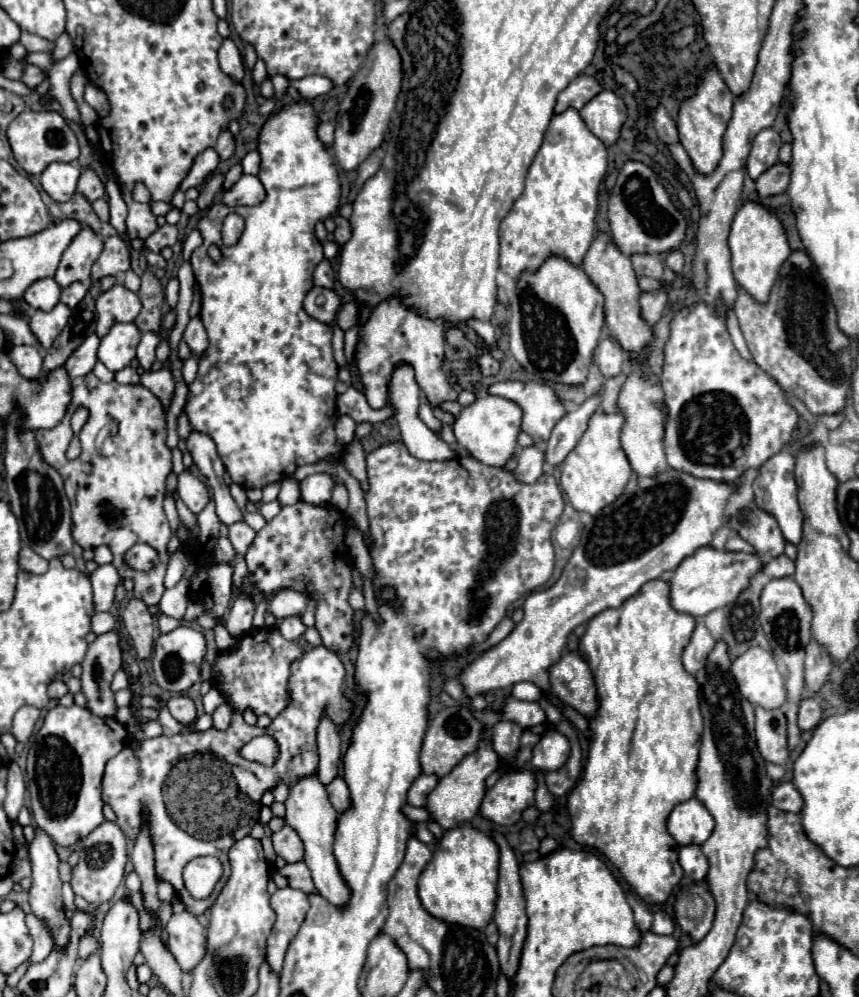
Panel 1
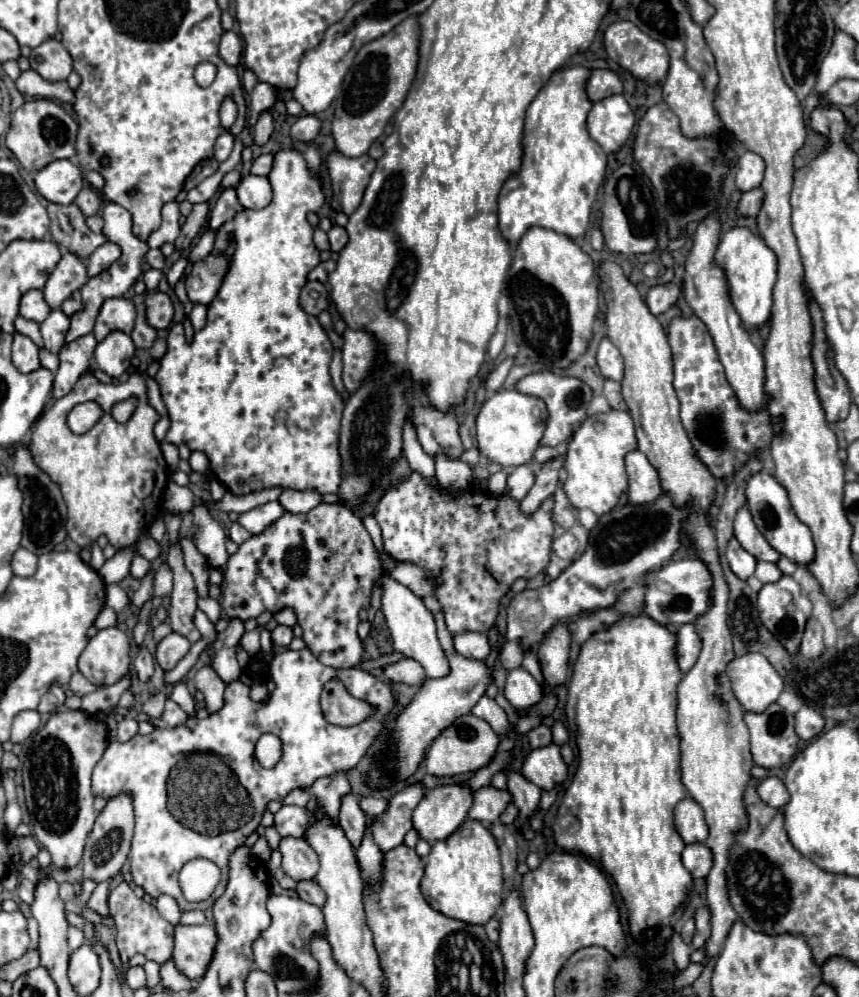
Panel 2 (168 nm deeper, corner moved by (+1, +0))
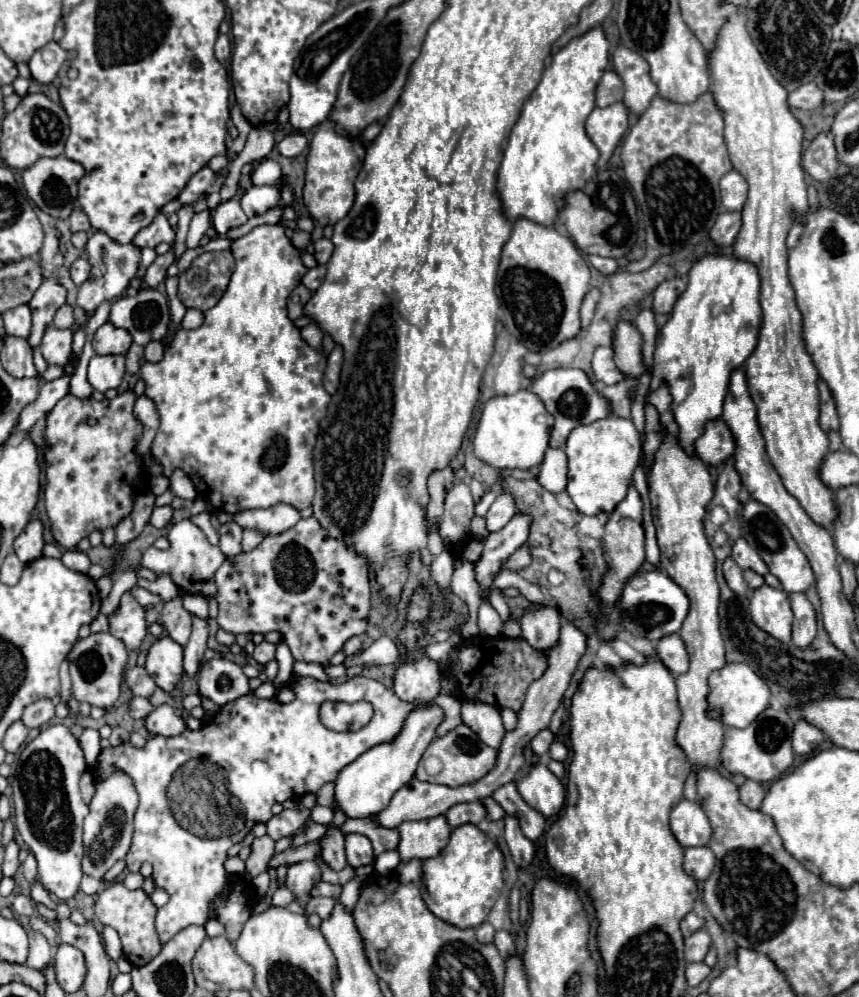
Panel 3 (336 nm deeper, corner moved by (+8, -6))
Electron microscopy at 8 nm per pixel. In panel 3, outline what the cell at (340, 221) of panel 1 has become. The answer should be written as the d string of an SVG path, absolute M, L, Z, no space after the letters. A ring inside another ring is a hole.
M322 237L322 239L318 239L314 243L314 257L316 257L318 263L328 263L332 251L334 251L334 243L330 239L326 239L326 237Z

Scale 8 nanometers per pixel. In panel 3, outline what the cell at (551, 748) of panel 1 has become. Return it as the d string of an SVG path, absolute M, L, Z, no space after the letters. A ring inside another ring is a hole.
M536 763L534 767L530 767L526 775L516 783L522 799L544 817L552 817L562 809L566 791L560 779L544 763Z

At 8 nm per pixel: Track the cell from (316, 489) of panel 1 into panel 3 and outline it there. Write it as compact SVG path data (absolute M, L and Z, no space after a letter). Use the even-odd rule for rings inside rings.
M278 503L268 509L250 509L236 513L236 523L240 527L256 527L264 535L276 535L300 521L300 511L288 503Z

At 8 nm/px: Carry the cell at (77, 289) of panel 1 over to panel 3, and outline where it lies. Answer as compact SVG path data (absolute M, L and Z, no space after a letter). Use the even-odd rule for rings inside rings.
M62 305L56 315L54 315L54 321L52 325L58 327L58 329L70 329L74 323L74 309L70 305Z

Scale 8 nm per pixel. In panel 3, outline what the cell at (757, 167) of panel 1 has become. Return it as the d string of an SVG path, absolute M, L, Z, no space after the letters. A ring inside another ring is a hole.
M732 169L720 179L720 191L722 191L724 207L728 211L740 211L742 205L746 203L748 183L736 169Z

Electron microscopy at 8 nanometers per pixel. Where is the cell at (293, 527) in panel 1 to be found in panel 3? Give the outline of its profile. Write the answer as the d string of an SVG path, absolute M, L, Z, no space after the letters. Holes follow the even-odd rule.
M316 517L300 519L292 529L280 535L266 535L256 549L230 557L230 563L232 567L220 567L216 571L216 599L220 607L216 621L228 633L278 631L296 661L328 667L334 653L338 653L352 635L362 635L368 627L368 615L372 609L370 565L366 557L358 555L354 545L330 537Z

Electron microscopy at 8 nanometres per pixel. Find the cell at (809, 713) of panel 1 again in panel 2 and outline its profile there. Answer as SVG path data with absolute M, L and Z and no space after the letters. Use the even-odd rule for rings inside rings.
M801 707L795 713L795 731L803 741L811 741L817 737L825 727L825 719L821 713L817 713L811 707Z

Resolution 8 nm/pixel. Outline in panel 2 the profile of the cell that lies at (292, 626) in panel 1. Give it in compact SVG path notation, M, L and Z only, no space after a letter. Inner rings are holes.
M279 625L277 629L271 631L271 639L273 639L273 645L279 645L279 647L287 647L293 639L293 633L291 633L291 627L283 627Z

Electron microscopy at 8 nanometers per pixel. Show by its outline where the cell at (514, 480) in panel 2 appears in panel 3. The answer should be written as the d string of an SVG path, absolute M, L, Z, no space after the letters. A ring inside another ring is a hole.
M502 491L496 501L492 503L492 507L486 513L486 527L488 531L498 531L502 529L508 519L512 519L512 515L516 513L516 501L514 495L508 491Z

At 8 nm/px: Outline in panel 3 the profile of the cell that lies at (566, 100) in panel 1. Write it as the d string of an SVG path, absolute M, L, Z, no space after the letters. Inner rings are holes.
M606 71L596 87L596 105L608 107L612 103L618 103L622 101L622 93L624 93L624 85L620 77L614 71Z

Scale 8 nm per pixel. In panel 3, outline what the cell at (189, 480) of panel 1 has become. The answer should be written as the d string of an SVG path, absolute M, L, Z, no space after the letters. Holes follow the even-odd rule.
M184 519L180 523L174 523L170 525L168 529L168 541L170 541L170 549L168 551L160 551L156 547L148 547L144 553L142 553L142 561L140 565L154 571L154 573L168 573L174 583L186 591L186 593L200 593L204 597L214 597L216 593L216 585L214 585L214 573L216 569L224 563L226 555L208 543L204 531L194 525L190 519Z

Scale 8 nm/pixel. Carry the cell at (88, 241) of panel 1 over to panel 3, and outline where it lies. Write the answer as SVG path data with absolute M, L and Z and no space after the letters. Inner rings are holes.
M56 277L44 279L28 303L32 309L32 333L28 337L30 347L40 345L40 339L42 339L46 327L52 323L54 313L64 303L66 303L66 287Z

